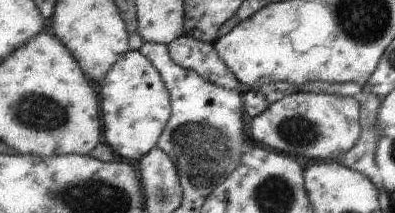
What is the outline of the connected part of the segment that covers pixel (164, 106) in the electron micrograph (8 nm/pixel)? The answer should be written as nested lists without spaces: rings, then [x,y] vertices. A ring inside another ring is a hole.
[[[127,51],[112,65],[100,84],[99,97],[103,141],[119,158],[139,161],[157,147],[171,115],[170,94],[160,72],[142,53]]]

